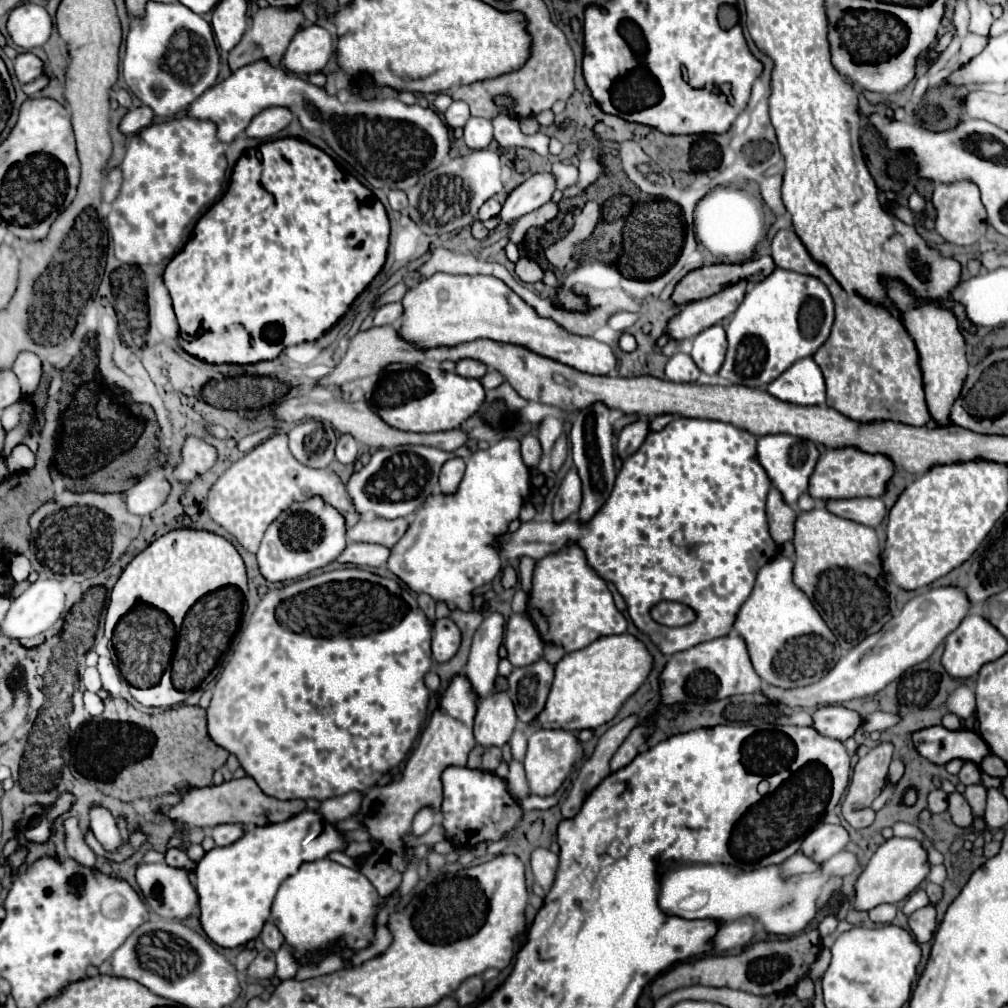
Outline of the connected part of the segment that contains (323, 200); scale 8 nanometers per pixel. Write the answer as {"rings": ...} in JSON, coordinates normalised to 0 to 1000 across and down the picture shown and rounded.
{"rings":[[[286,135],[286,137],[268,139],[256,147],[244,149],[230,169],[224,192],[196,218],[196,222],[192,224],[190,236],[185,240],[181,250],[177,250],[167,260],[165,270],[163,270],[163,282],[171,294],[171,303],[177,315],[179,329],[190,335],[190,339],[183,339],[183,347],[208,361],[252,361],[252,359],[274,355],[284,343],[298,341],[304,337],[306,339],[315,337],[323,327],[327,327],[333,321],[333,317],[345,308],[351,296],[369,280],[369,276],[381,264],[385,232],[387,232],[387,222],[385,222],[385,214],[379,200],[363,185],[359,185],[351,175],[343,175],[341,171],[337,171],[331,159],[317,147],[298,137]]]}

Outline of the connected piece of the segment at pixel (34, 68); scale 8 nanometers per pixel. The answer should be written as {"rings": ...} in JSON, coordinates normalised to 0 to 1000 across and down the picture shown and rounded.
{"rings":[[[24,52],[24,54],[18,54],[14,60],[14,73],[16,73],[20,83],[28,83],[28,81],[32,81],[44,73],[42,65],[44,63],[34,54]]]}

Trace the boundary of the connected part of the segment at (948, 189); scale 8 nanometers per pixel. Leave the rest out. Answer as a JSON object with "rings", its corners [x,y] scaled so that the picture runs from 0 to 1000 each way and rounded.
{"rings":[[[948,181],[948,183],[931,183],[927,192],[925,192],[925,200],[929,204],[929,228],[944,242],[952,242],[952,244],[960,244],[960,242],[968,242],[976,232],[978,232],[978,208],[972,200],[972,192],[970,187],[962,181]]]}

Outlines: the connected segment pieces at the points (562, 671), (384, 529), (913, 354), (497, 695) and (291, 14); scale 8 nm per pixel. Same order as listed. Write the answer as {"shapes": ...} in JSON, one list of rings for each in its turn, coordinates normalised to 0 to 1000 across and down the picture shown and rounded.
{"shapes":[[[[625,629],[599,631],[577,645],[562,649],[552,659],[552,671],[544,688],[540,704],[526,716],[526,722],[538,724],[589,724],[605,716],[625,688],[629,688],[641,675],[647,663],[647,653],[639,639]]],[[[359,514],[353,522],[343,526],[343,534],[349,538],[365,538],[389,544],[395,538],[395,534],[403,528],[403,524],[405,524],[403,514],[393,514],[393,516]]],[[[788,228],[770,230],[766,238],[766,256],[772,266],[810,274],[821,284],[827,296],[829,315],[825,329],[812,345],[812,351],[806,353],[819,375],[819,401],[849,419],[885,417],[901,423],[919,423],[923,411],[915,387],[911,349],[893,315],[879,304],[865,302],[857,294],[837,288],[821,266],[804,254]]],[[[490,687],[474,698],[470,712],[470,732],[478,740],[498,742],[512,720],[512,704],[502,687]]],[[[258,8],[256,12],[250,14],[250,22],[246,26],[246,30],[242,32],[240,40],[236,42],[236,46],[232,46],[232,50],[228,50],[226,54],[226,65],[230,69],[236,69],[240,65],[246,65],[246,63],[252,63],[252,62],[258,62],[258,60],[264,60],[268,62],[268,65],[276,67],[278,65],[278,58],[282,56],[290,36],[296,32],[296,28],[304,26],[304,20],[308,20],[310,16],[302,16],[300,12],[302,8],[292,8],[292,10],[280,10],[280,8]]]]}

